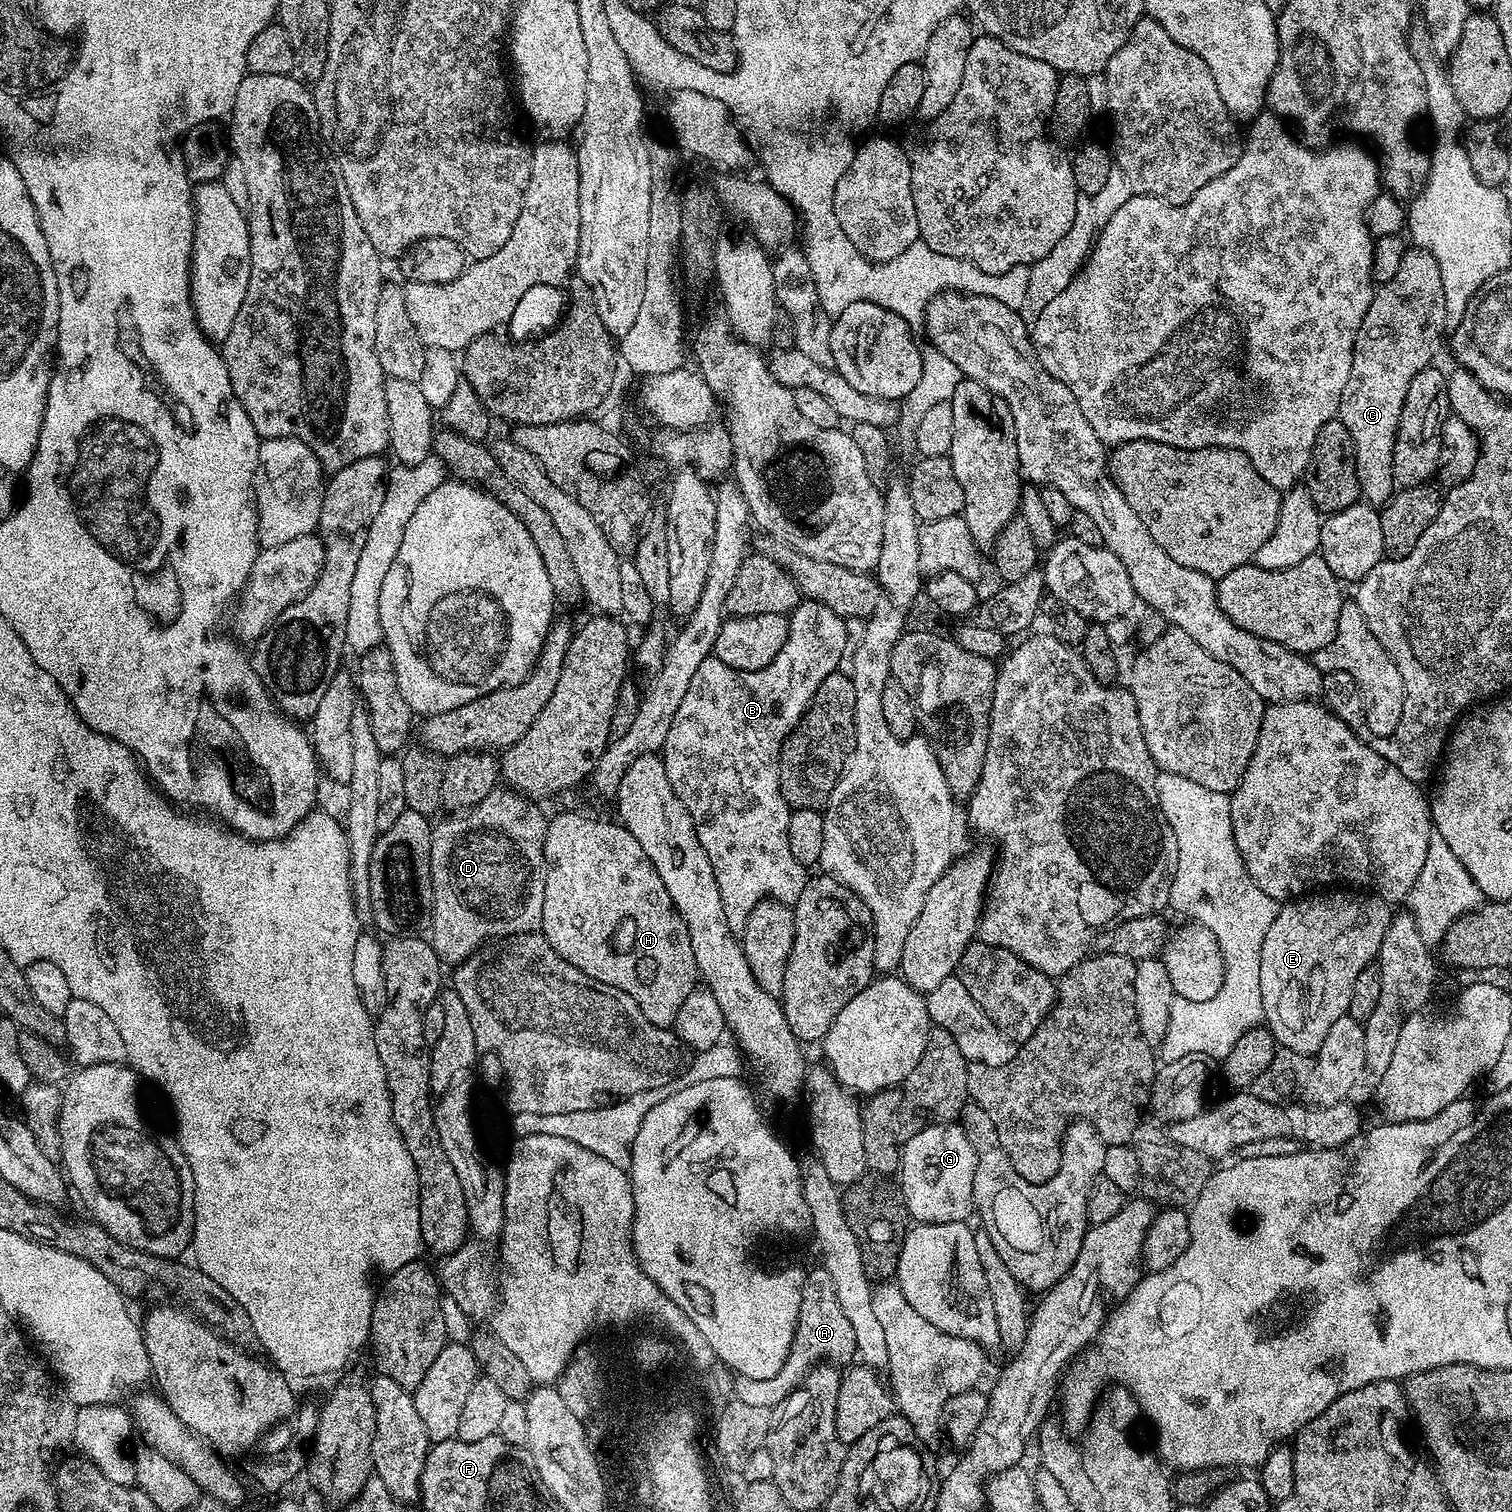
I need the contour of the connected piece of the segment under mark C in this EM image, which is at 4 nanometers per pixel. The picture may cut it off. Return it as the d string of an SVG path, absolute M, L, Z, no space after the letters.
M1405 251L1397 272L1387 277L1381 288L1379 285L1375 289L1368 313L1364 315L1360 331L1356 333L1350 378L1346 382L1346 390L1340 399L1338 418L1344 423L1346 430L1350 430L1352 444L1356 447L1360 494L1373 506L1387 504L1394 495L1397 482L1392 473L1392 455L1408 387L1422 369L1433 363L1432 351L1436 348L1436 339L1443 334L1444 328L1446 332L1448 315L1444 305L1442 274L1438 270L1438 262L1429 252L1415 251Z

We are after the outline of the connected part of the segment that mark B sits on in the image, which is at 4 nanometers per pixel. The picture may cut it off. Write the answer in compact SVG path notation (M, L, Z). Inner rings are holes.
M801 599L800 604L790 613L788 621L790 639L788 643L776 655L774 662L764 668L764 671L739 672L730 666L726 666L726 662L722 662L714 654L706 657L702 662L702 666L698 666L698 670L694 670L694 678L690 678L690 690L686 690L686 698L682 698L682 706L678 706L678 714L674 718L674 726L670 728L670 734L666 734L666 742L662 749L666 778L670 778L670 786L674 786L674 794L678 794L678 798L686 806L688 813L692 815L692 821L698 834L698 842L702 842L702 850L706 850L706 854L712 863L714 878L729 917L736 918L736 916L744 916L747 912L754 911L756 903L759 900L766 899L767 896L773 896L774 899L781 900L779 903L784 906L795 905L796 899L800 897L806 882L810 878L809 873L804 873L807 872L805 865L800 864L798 858L794 858L794 854L790 854L790 842L788 841L790 805L785 800L784 795L780 793L780 753L785 740L792 735L796 725L804 717L804 712L814 698L818 686L822 686L824 679L841 667L840 659L843 658L844 647L848 644L847 626L849 627L845 617L834 614L834 610L822 606L816 600Z

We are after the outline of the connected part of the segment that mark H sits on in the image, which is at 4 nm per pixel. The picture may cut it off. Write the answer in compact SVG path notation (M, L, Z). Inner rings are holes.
M564 812L561 816L551 817L548 820L548 832L544 835L542 922L539 931L547 938L550 946L557 954L568 961L570 966L578 966L582 970L582 974L597 979L598 982L605 983L608 986L618 987L619 990L624 990L626 994L636 998L643 1014L646 1014L646 1018L656 1027L671 1029L676 1023L676 1015L682 1006L682 1002L686 1002L686 998L697 987L696 959L694 958L688 927L684 924L680 912L674 906L662 878L658 878L658 870L654 870L650 858L646 858L646 850L642 850L642 846L638 846L638 838L634 838L634 834L630 834L630 830L619 822L607 824L604 820L591 820L590 817L583 816L580 812Z

